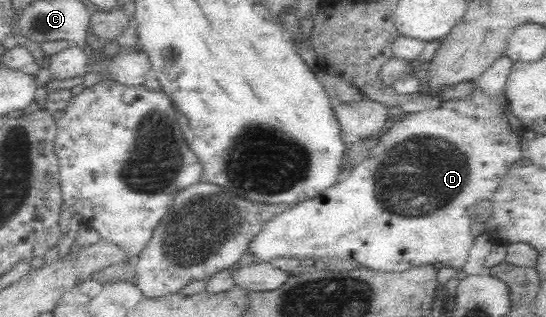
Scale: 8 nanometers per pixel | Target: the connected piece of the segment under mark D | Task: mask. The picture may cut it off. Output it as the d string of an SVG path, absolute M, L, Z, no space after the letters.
M478 81L473 82L472 90L466 96L456 98L448 98L443 100L438 108L430 108L420 112L405 113L400 120L397 120L394 125L380 136L378 144L370 151L370 156L365 158L360 164L352 168L350 172L343 172L342 178L332 184L330 188L324 189L312 198L301 200L289 206L290 210L281 212L278 216L274 216L269 221L266 221L261 228L261 231L253 238L248 249L260 260L269 261L274 257L290 257L290 258L308 258L321 259L326 257L338 259L352 259L358 266L370 267L384 272L404 272L420 265L448 265L462 267L467 261L468 252L472 247L474 237L470 232L470 225L475 217L472 215L472 210L482 201L488 201L492 193L499 188L504 177L508 175L513 164L520 159L525 158L526 139L522 138L516 131L510 128L511 118L514 116L512 104L509 102L507 92L500 90L500 96L491 96L484 91Z

